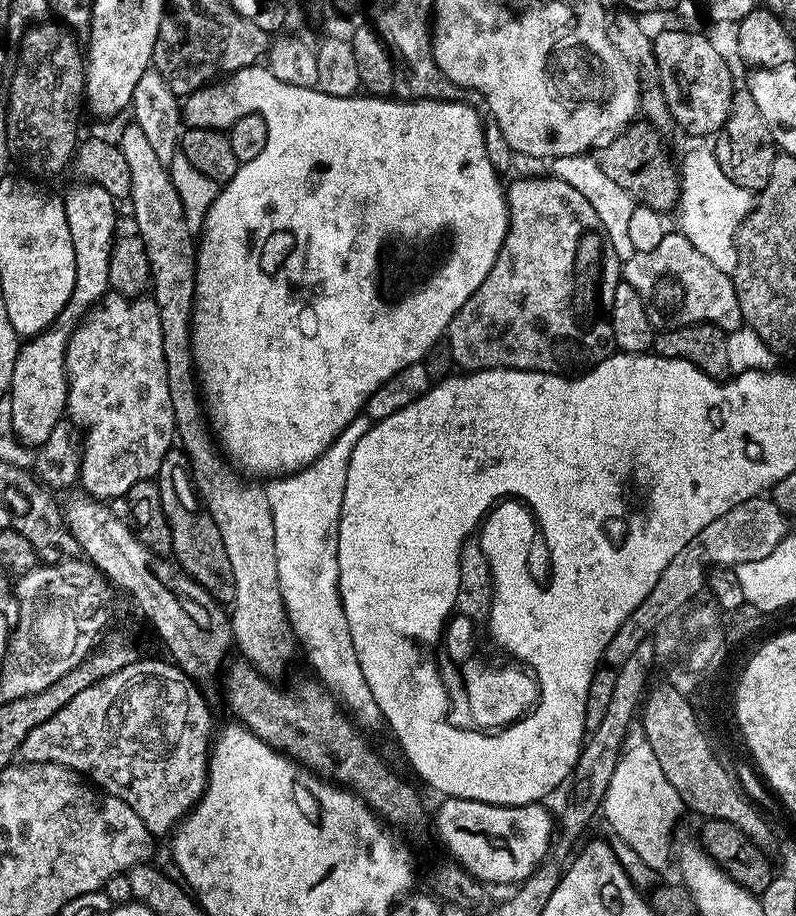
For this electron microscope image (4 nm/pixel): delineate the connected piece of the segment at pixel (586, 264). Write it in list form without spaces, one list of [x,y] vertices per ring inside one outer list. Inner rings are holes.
[[[551,174],[524,176],[521,180],[514,181],[512,185],[510,183],[507,185],[506,195],[510,213],[510,230],[506,234],[502,250],[498,254],[486,282],[482,282],[482,286],[478,286],[478,290],[466,302],[466,306],[462,306],[462,310],[458,310],[458,314],[454,314],[446,333],[446,345],[448,344],[449,350],[452,351],[453,358],[461,364],[461,369],[469,372],[477,372],[483,368],[517,368],[518,370],[530,370],[531,372],[583,374],[589,368],[593,368],[595,364],[603,362],[606,357],[613,355],[612,307],[614,306],[614,290],[622,282],[622,262],[602,226],[602,218],[598,218],[598,214],[594,214],[594,206],[590,206],[590,202],[586,202],[586,198],[582,198],[582,194],[578,194],[578,190],[574,190],[574,186],[567,185],[566,182],[562,182],[558,177]],[[520,236],[553,236],[556,239],[550,241],[549,244],[532,244],[525,250],[525,258],[532,261],[524,268],[524,281],[521,284]]]

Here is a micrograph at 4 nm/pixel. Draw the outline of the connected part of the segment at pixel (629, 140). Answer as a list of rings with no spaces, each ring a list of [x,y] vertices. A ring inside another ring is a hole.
[[[634,122],[599,149],[598,161],[602,174],[607,174],[616,185],[622,186],[622,190],[626,190],[626,194],[630,194],[637,205],[668,214],[671,208],[673,211],[677,207],[681,181],[677,165],[672,165],[660,140],[663,140],[661,133],[651,124]]]

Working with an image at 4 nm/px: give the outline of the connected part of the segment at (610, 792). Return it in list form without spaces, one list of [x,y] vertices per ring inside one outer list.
[[[643,740],[630,744],[621,753],[601,804],[602,816],[605,816],[615,839],[626,842],[637,851],[642,862],[662,874],[672,864],[674,843],[670,836],[682,810],[683,800],[667,781],[654,750]]]

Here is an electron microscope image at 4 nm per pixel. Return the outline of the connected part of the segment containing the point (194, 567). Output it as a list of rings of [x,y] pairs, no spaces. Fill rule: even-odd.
[[[173,450],[166,454],[166,458],[162,458],[162,466],[160,467],[159,472],[156,473],[155,477],[156,485],[158,486],[158,490],[160,491],[160,497],[162,498],[162,514],[166,514],[166,522],[170,526],[170,538],[172,539],[172,556],[174,557],[175,563],[178,565],[180,563],[180,568],[185,577],[187,579],[195,582],[199,588],[205,588],[206,591],[213,596],[218,602],[225,602],[224,600],[228,600],[227,602],[235,601],[236,599],[236,587],[234,586],[234,570],[230,570],[230,558],[226,558],[226,546],[222,546],[222,534],[218,534],[218,526],[214,522],[214,518],[210,515],[210,513],[205,510],[204,505],[200,502],[200,497],[192,483],[192,478],[189,472],[188,462],[183,453],[180,450]]]

